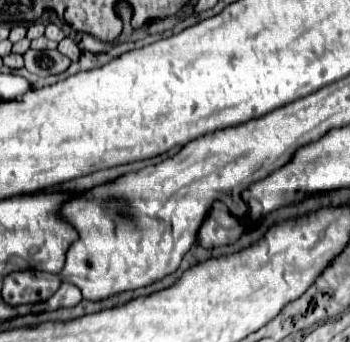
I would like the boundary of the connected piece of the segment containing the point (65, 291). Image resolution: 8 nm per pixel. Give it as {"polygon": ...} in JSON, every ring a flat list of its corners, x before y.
{"polygon":[[61,283,59,291,47,301,49,311,57,311,61,307,75,307,81,303,81,291,73,283]]}

